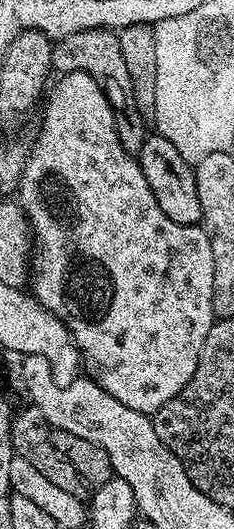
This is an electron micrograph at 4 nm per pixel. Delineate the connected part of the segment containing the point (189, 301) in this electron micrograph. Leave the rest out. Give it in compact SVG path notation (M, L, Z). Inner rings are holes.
M64 72L59 81L50 85L45 96L43 108L43 125L39 128L39 137L35 140L35 148L30 149L27 164L23 167L23 177L19 179L17 189L18 203L23 205L23 212L31 224L33 237L33 255L29 265L29 291L35 299L45 306L60 320L79 345L79 354L84 365L92 368L95 383L101 385L121 406L129 406L129 410L153 414L169 398L173 398L187 385L189 378L197 370L197 362L201 354L201 346L205 346L205 334L209 334L211 325L217 317L213 310L213 246L207 233L199 224L178 224L173 222L157 206L157 198L153 198L153 190L149 190L149 182L145 182L145 174L141 170L138 159L121 146L121 138L117 138L115 111L103 93L103 87L94 76L84 72Z

